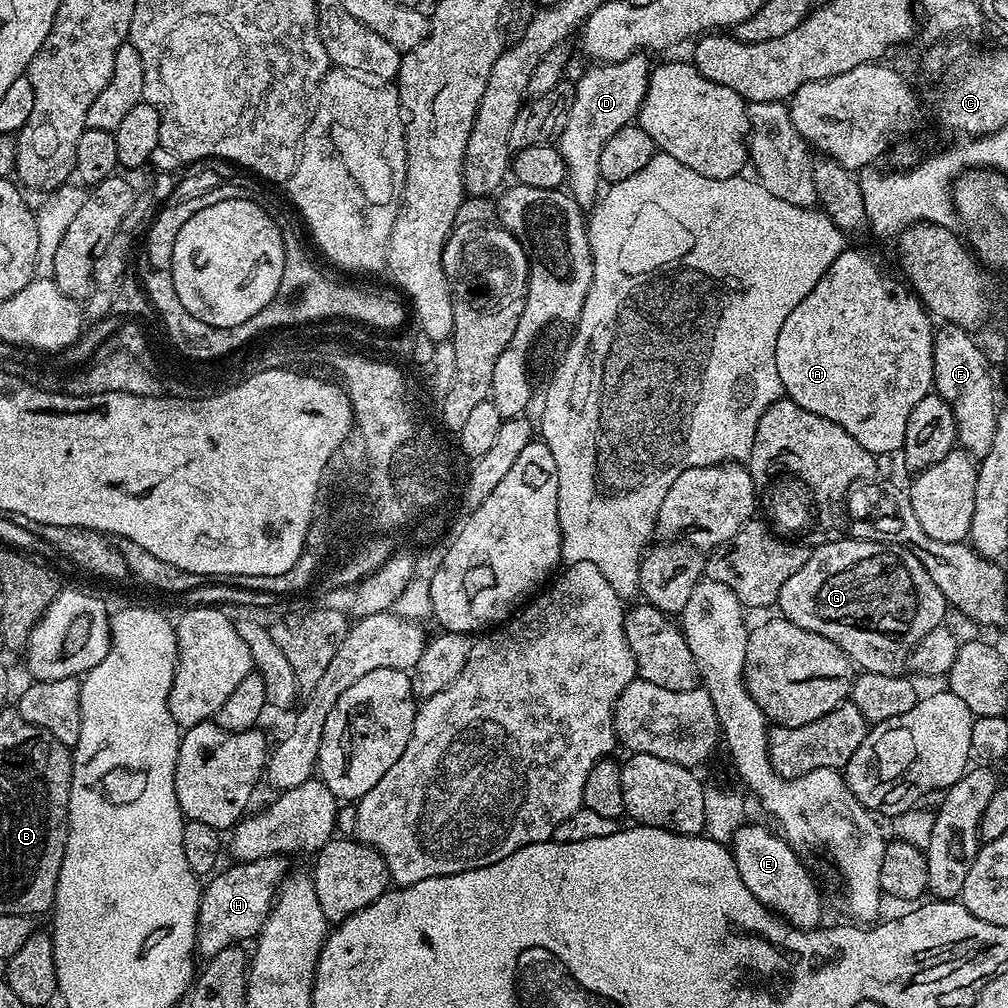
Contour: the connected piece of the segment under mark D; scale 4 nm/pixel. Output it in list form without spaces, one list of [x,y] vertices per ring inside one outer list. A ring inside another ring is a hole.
[[[635,54],[622,61],[597,63],[576,84],[576,93],[571,93],[568,116],[564,129],[558,137],[558,147],[568,171],[566,188],[573,200],[581,206],[595,205],[602,192],[600,159],[602,146],[614,138],[618,130],[637,119],[650,75],[649,58]]]

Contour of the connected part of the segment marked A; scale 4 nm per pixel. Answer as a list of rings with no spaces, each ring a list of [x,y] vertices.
[[[846,250],[842,254],[838,254],[838,258],[834,258],[834,262],[828,267],[826,274],[822,274],[822,278],[818,278],[814,290],[810,290],[810,294],[806,294],[806,298],[802,298],[802,302],[798,302],[798,306],[794,306],[794,310],[790,310],[790,318],[786,318],[786,322],[782,322],[782,330],[778,330],[776,365],[778,366],[778,378],[782,378],[783,395],[787,399],[793,400],[798,406],[802,406],[802,410],[810,410],[814,414],[842,426],[842,430],[846,430],[846,434],[850,434],[866,451],[873,454],[896,454],[903,449],[906,438],[906,422],[910,422],[910,410],[914,410],[914,406],[918,406],[918,402],[922,402],[922,398],[926,398],[934,388],[932,383],[934,320],[919,299],[910,294],[907,287],[904,288],[896,288],[895,282],[866,253]]]

